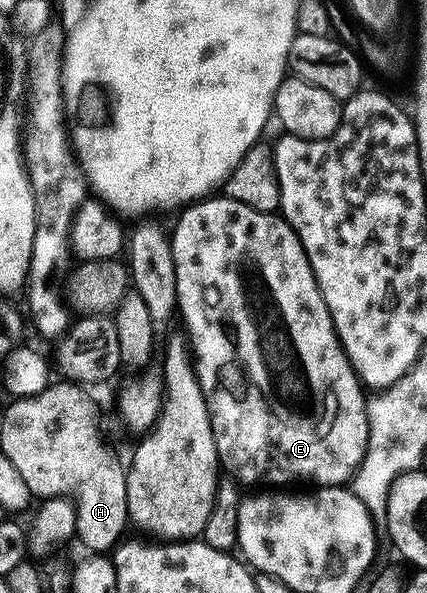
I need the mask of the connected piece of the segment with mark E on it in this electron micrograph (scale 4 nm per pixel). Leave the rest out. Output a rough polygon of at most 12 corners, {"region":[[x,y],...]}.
{"region":[[226,196],[170,231],[215,452],[346,483],[364,387],[301,240]]}

